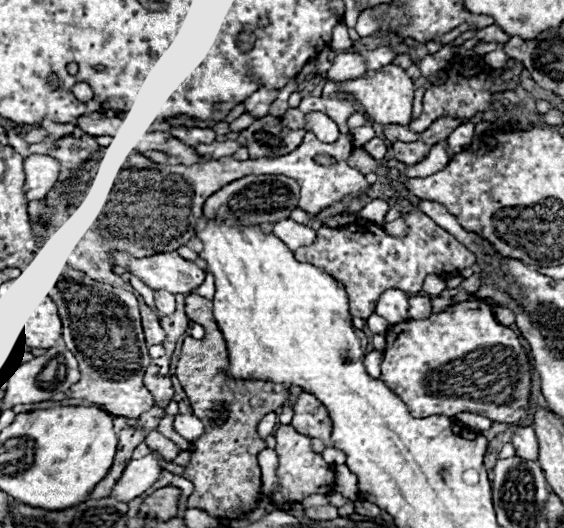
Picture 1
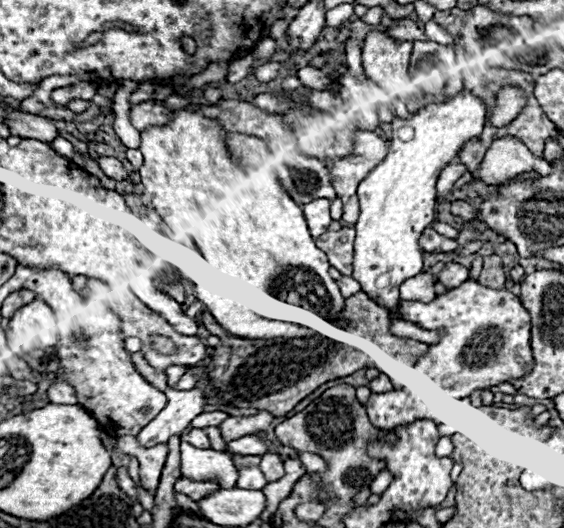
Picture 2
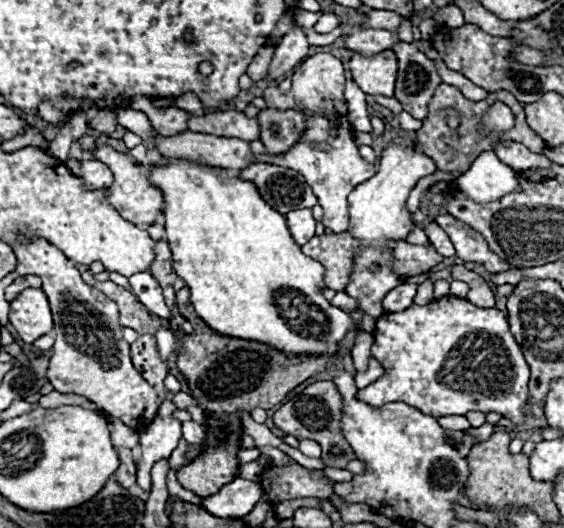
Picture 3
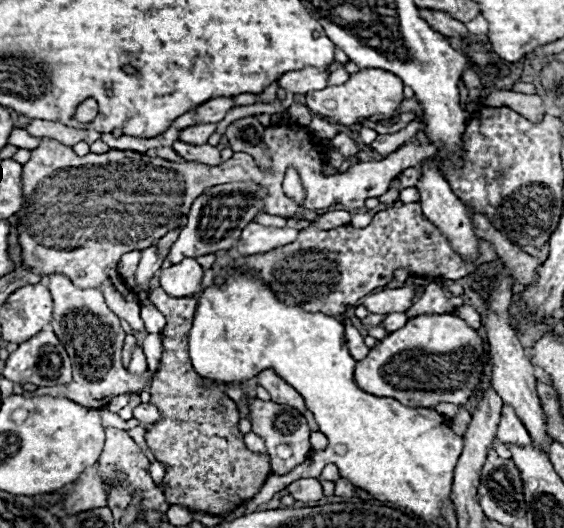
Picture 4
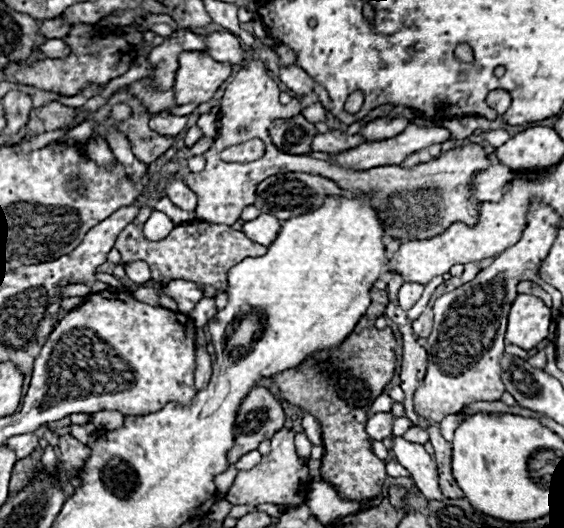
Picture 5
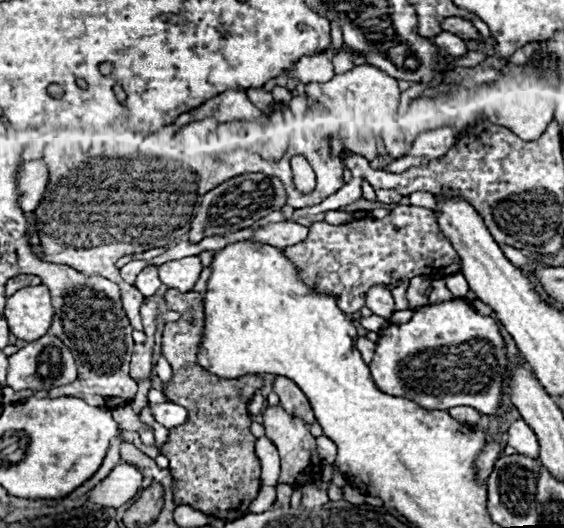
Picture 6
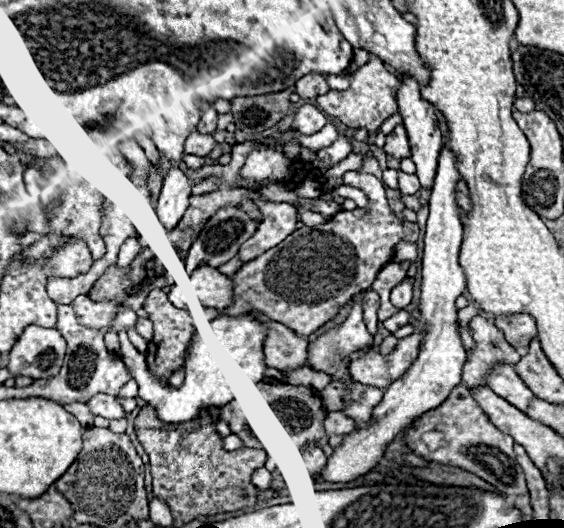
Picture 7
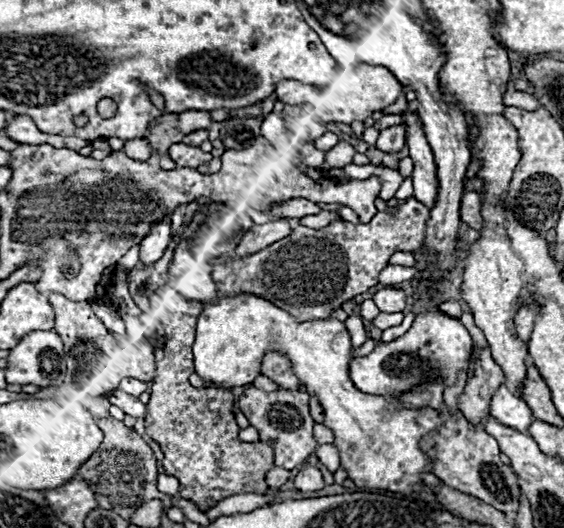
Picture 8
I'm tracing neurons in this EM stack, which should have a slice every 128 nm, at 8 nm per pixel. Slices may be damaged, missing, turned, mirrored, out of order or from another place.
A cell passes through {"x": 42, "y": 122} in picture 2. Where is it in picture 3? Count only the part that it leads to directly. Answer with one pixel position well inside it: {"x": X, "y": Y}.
{"x": 6, "y": 122}

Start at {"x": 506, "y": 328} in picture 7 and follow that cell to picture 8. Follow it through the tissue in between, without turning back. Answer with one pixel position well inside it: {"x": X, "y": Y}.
{"x": 527, "y": 318}

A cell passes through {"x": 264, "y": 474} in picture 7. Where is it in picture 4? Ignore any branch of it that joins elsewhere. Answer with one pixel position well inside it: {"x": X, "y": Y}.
{"x": 403, "y": 455}

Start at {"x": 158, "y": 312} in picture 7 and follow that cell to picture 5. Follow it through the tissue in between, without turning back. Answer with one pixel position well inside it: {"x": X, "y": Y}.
{"x": 338, "y": 386}

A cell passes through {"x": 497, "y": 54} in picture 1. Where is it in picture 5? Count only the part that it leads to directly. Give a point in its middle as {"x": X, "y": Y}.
{"x": 54, "y": 48}

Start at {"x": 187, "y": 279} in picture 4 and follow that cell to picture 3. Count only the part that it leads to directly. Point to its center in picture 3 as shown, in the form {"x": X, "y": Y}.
{"x": 26, "y": 194}

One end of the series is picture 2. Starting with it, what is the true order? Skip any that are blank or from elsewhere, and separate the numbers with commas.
2, 3, 5, 1, 6, 4, 8, 7

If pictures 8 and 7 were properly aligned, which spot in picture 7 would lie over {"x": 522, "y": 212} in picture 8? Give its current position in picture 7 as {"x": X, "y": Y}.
{"x": 526, "y": 211}

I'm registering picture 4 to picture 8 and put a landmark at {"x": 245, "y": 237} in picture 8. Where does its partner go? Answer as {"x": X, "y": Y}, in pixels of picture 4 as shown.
{"x": 242, "y": 241}

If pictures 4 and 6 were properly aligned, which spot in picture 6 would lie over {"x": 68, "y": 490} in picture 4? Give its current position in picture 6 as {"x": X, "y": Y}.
{"x": 73, "y": 490}

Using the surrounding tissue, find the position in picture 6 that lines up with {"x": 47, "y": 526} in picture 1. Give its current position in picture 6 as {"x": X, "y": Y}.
{"x": 48, "y": 523}

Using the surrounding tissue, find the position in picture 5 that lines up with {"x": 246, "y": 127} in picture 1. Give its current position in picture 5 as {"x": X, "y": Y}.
{"x": 324, "y": 126}

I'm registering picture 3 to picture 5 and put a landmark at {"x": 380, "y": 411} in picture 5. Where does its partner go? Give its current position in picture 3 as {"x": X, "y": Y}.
{"x": 183, "y": 412}

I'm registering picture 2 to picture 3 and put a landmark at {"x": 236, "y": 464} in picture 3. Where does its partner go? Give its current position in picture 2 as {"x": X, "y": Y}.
{"x": 234, "y": 470}

